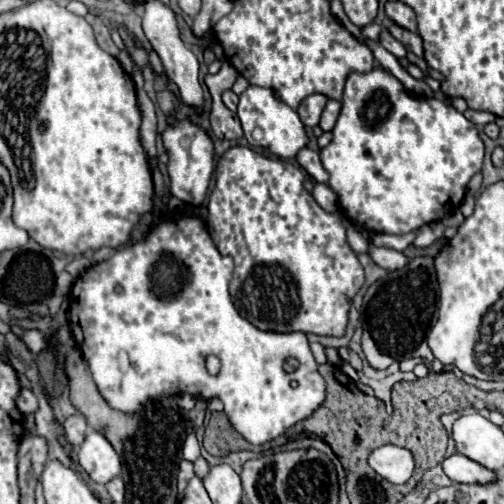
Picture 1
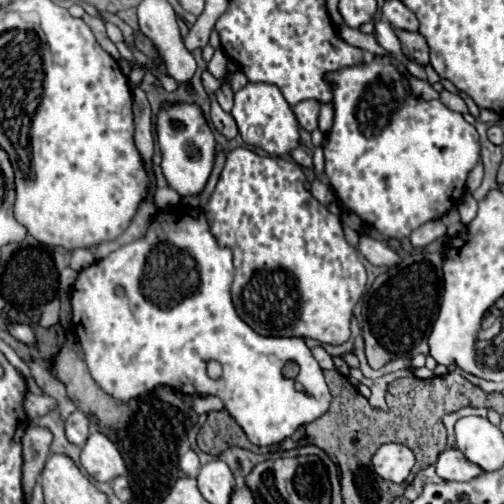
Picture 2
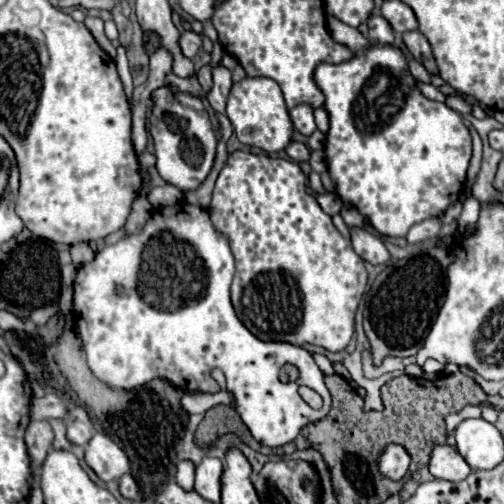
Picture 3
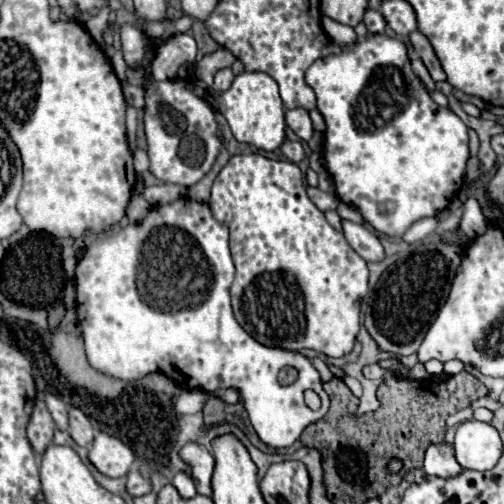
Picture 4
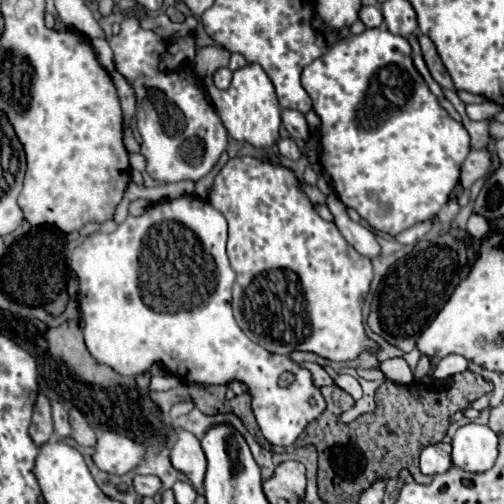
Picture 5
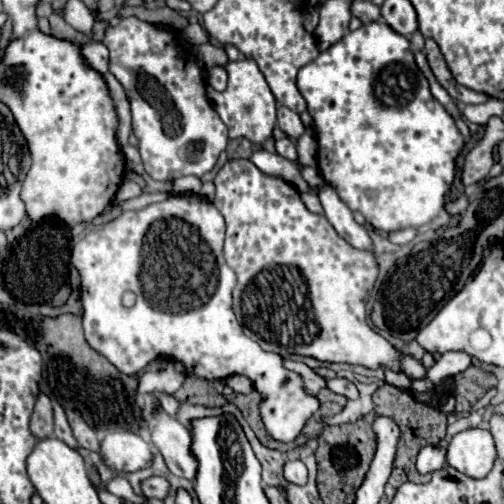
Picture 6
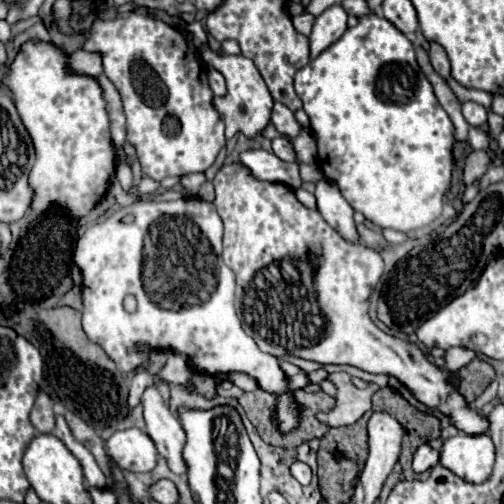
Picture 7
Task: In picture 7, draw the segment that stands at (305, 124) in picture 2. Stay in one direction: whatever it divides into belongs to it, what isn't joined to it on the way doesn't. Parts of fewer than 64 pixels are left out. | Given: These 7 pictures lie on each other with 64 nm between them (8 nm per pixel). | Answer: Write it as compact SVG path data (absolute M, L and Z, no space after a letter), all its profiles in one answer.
M274 102L272 106L272 114L270 114L270 122L276 126L276 130L288 138L296 138L298 132L302 130L300 124L294 118L294 112L288 110L284 104Z

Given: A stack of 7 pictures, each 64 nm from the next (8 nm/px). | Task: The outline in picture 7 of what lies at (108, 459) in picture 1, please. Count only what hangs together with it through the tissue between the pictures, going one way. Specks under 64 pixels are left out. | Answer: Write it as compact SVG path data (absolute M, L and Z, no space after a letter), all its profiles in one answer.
M138 428L114 432L106 442L106 450L122 470L130 472L150 472L158 458L152 438Z

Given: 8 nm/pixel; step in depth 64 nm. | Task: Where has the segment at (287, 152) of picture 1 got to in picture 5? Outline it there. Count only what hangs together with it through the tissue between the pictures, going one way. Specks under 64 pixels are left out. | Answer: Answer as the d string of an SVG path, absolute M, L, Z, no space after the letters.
M246 64L232 72L232 82L226 90L218 90L216 86L208 86L206 98L220 114L228 134L234 140L250 142L256 148L268 148L278 140L280 130L280 104L274 92L274 86L266 72L258 64Z

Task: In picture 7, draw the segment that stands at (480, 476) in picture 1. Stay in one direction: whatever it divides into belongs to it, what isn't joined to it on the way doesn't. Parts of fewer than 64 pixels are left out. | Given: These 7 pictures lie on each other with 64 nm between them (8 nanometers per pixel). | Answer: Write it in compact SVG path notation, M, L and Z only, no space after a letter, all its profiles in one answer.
M428 444L418 446L418 450L414 452L414 460L412 460L412 470L414 472L426 472L428 468L438 464L438 452L434 448L430 448Z

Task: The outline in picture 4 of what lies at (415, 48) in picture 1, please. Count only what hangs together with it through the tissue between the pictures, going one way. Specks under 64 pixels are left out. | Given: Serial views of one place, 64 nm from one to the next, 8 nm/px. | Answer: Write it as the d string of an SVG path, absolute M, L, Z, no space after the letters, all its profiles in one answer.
M418 30L410 34L410 40L412 40L416 52L420 54L422 62L426 64L430 76L432 76L436 82L444 82L444 80L446 80L446 74L444 74L444 70L442 70L442 66L440 66L440 62L438 62L438 58L436 58L436 54L434 54L434 48L432 48L430 40L428 40L422 32L418 32Z

